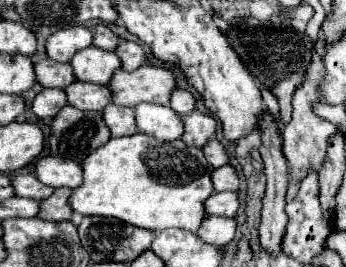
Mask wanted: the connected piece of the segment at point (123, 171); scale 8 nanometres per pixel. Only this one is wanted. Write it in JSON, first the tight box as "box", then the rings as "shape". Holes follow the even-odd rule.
{"box":[70,134,214,232],"shape":[[[134,134],[124,138],[110,138],[110,142],[82,162],[84,184],[70,196],[72,210],[84,216],[112,216],[138,228],[148,228],[154,232],[166,228],[182,228],[196,232],[206,218],[204,202],[214,194],[212,186],[212,166],[204,158],[200,148],[186,146],[182,140],[162,142],[148,134]],[[158,160],[166,160],[168,166],[158,166]]]}

